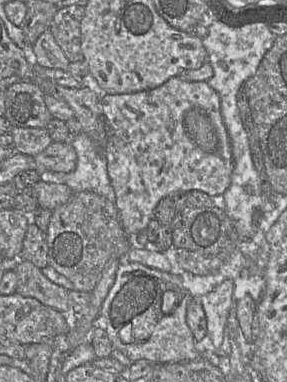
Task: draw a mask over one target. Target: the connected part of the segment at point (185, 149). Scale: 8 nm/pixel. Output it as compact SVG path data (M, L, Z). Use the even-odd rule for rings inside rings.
M178 76L171 77L163 85L151 89L128 94L107 94L101 100L101 110L106 121L107 144L107 171L112 188L115 192L115 206L118 210L120 224L129 237L131 248L135 244L135 236L145 230L154 218L154 210L163 198L176 192L202 191L209 196L220 196L229 188L233 171L233 156L230 138L221 115L221 100L218 92L207 81L185 81Z

